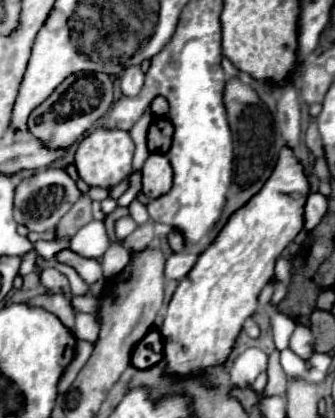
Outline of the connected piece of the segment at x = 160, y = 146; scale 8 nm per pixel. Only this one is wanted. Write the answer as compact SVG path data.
M156 116L148 128L148 150L160 152L160 154L168 152L172 144L172 134L174 134L172 122L164 116Z

